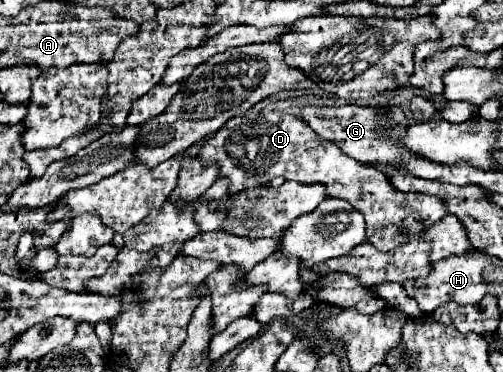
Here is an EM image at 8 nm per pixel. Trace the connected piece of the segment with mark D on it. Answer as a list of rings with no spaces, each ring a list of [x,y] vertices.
[[[263,110],[261,116],[251,116],[251,118],[249,116],[231,118],[217,134],[213,134],[203,144],[203,148],[199,150],[199,158],[205,164],[213,162],[213,164],[221,166],[221,176],[227,176],[231,180],[229,192],[247,190],[247,188],[253,188],[259,184],[267,184],[275,176],[283,176],[285,180],[297,180],[303,184],[313,184],[313,182],[323,184],[327,196],[347,198],[357,210],[363,212],[365,222],[367,222],[367,240],[373,242],[383,252],[393,250],[395,246],[407,242],[407,234],[403,238],[403,232],[399,232],[401,220],[407,214],[419,212],[425,226],[433,226],[447,214],[447,206],[443,206],[441,198],[427,196],[427,194],[415,194],[415,192],[403,194],[401,190],[395,190],[395,186],[391,186],[391,180],[379,168],[359,164],[359,162],[355,162],[355,158],[347,158],[347,154],[343,154],[343,150],[339,150],[339,146],[335,146],[335,142],[327,142],[325,138],[319,138],[319,134],[315,134],[301,118],[295,118],[291,114],[277,112],[277,110]]]

